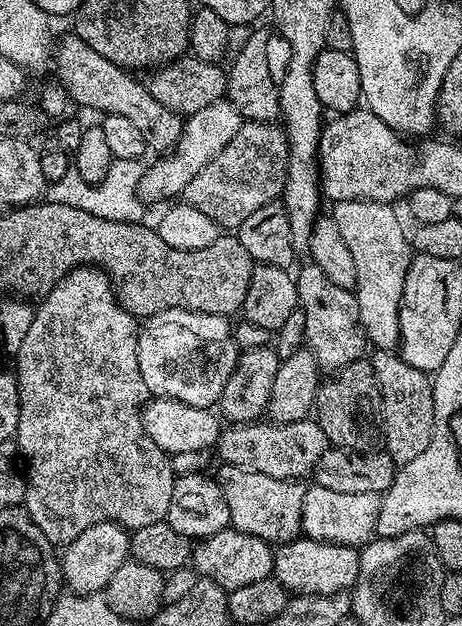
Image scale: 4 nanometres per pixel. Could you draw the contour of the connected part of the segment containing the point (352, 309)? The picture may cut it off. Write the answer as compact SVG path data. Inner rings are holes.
M305 263L305 267L301 266L294 275L299 306L302 313L306 313L304 342L307 350L314 353L321 372L335 373L365 354L366 340L358 317L356 296L349 288L334 285L334 281L330 281L330 277L326 277L326 273L322 273L322 269L318 269L316 263Z

